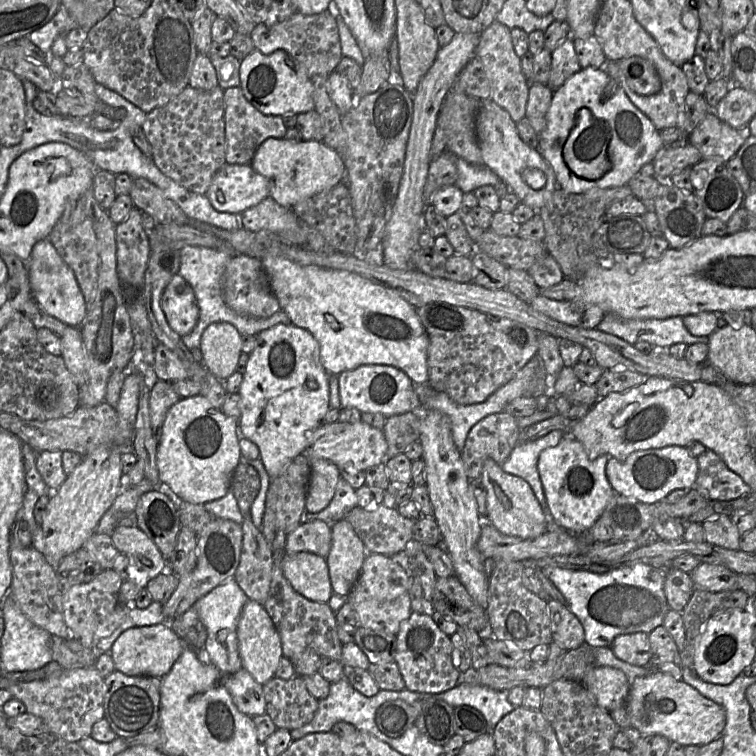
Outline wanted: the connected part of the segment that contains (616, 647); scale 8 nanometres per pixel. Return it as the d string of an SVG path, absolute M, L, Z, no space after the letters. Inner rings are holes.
M644 632L619 635L610 648L618 659L633 666L645 666L654 655Z

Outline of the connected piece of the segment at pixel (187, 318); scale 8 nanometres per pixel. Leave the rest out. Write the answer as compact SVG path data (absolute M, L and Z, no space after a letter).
M175 274L161 296L161 307L170 328L180 337L189 334L199 318L199 307L193 288Z

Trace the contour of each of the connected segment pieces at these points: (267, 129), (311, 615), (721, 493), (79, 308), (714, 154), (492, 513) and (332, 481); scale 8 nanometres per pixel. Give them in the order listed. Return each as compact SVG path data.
M241 87L223 91L225 122L225 163L250 164L257 148L268 138L284 138L287 128L281 116L269 116L259 112L244 96Z
M277 530L272 542L273 572L270 589L264 607L281 640L283 656L288 660L298 659L306 649L312 649L321 658L342 661L342 642L337 634L335 611L327 603L308 600L296 592L285 578L281 560L285 552L286 534Z
M706 449L697 457L698 474L696 490L710 500L728 501L739 498L752 490L743 479L729 469L712 450Z
M48 238L38 241L27 262L32 298L50 316L71 327L80 328L87 306L73 270L60 257Z
M709 110L689 135L688 142L700 152L702 159L726 163L750 135L747 126L732 128Z
M488 458L483 464L480 483L486 491L486 517L500 533L532 539L546 532L543 510L530 485L524 479L504 472L500 464Z
M309 459L311 467L310 482L307 489L305 507L309 513L318 513L331 502L341 470L324 459Z

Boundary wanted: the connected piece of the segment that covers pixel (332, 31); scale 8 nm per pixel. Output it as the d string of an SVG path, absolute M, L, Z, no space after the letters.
M329 10L314 15L303 15L296 12L271 26L257 24L250 37L255 50L265 55L276 50L286 51L304 67L309 78L315 75L330 75L343 57L336 18Z

